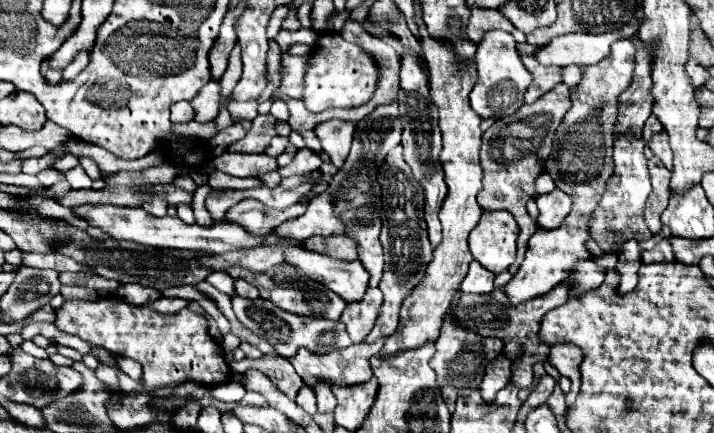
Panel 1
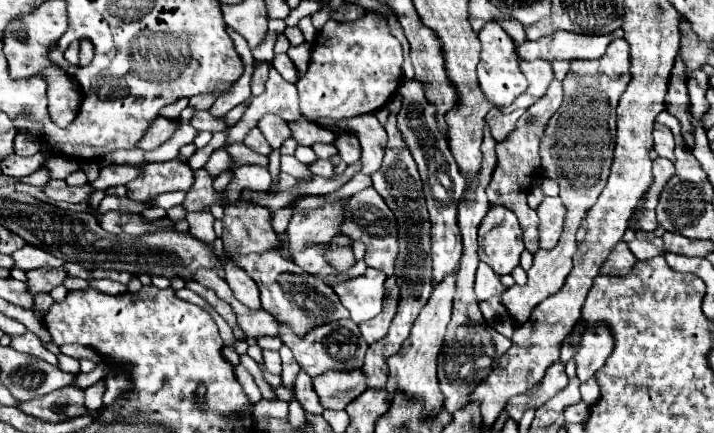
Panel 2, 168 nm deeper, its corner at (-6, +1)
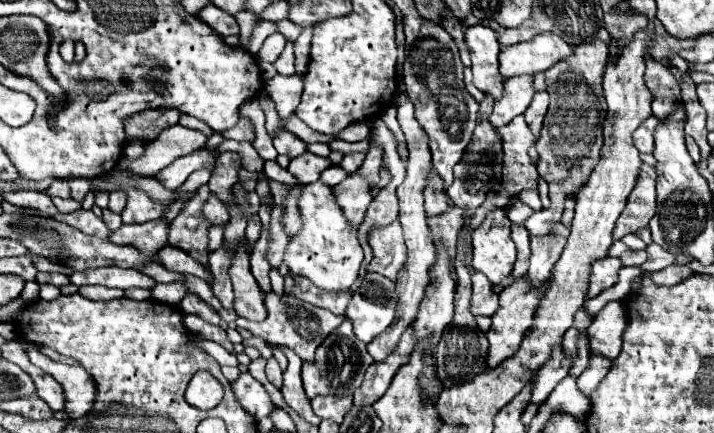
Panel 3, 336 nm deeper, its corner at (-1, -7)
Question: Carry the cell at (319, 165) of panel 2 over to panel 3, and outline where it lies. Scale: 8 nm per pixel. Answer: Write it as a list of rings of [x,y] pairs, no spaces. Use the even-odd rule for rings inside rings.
[[[330,166],[328,170],[324,170],[324,172],[322,172],[322,180],[324,180],[326,184],[330,184],[330,186],[340,184],[346,176],[348,176],[348,174],[346,174],[340,166]]]

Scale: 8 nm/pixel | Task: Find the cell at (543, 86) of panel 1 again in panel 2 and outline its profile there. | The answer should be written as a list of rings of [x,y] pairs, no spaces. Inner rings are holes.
[[[521,60],[521,70],[529,80],[527,96],[531,96],[531,98],[541,98],[547,92],[549,84],[555,80],[551,62],[547,62],[547,60],[533,60],[533,62]]]

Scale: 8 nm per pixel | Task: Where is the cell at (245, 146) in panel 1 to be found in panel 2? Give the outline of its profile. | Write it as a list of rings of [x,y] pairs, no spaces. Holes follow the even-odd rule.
[[[224,148],[215,150],[204,166],[213,178],[216,178],[224,171],[233,169],[233,167],[233,159]]]

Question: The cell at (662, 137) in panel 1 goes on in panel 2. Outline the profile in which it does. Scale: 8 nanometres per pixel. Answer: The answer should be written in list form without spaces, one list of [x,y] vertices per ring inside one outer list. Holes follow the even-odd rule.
[[[655,124],[653,140],[655,140],[655,152],[659,156],[675,162],[675,136],[673,136],[673,132],[663,124]]]

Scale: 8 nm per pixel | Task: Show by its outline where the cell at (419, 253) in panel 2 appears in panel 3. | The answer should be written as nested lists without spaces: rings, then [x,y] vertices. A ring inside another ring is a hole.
[[[412,326],[406,328],[394,354],[386,362],[374,362],[368,368],[362,386],[358,388],[358,392],[354,392],[354,406],[358,406],[358,408],[372,406],[378,398],[382,398],[382,394],[388,390],[394,374],[410,360],[410,354],[416,346],[416,342],[412,340],[412,332],[414,332]]]

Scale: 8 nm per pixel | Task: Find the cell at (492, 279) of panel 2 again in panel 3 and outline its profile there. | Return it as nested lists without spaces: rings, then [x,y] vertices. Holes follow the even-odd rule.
[[[472,274],[472,314],[492,316],[498,308],[498,294],[484,274]]]

